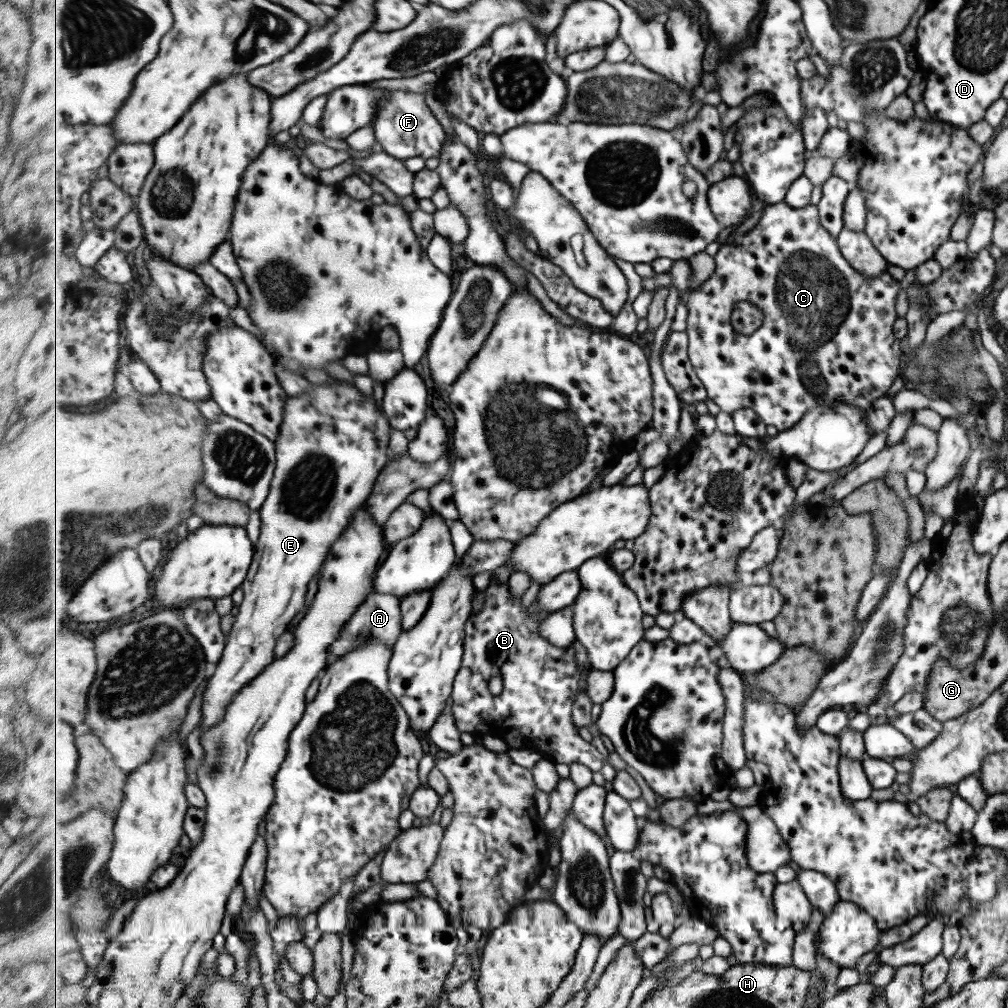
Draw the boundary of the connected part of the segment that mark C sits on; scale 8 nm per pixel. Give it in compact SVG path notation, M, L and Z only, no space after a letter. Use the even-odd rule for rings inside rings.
M781 202L775 205L767 205L760 221L754 229L745 233L738 245L724 245L717 253L716 271L711 275L707 282L703 282L699 289L693 291L687 297L687 309L689 309L688 327L686 333L689 337L689 356L699 378L702 378L708 396L723 411L730 416L738 410L753 409L763 419L765 424L778 428L780 433L785 432L798 425L809 409L816 408L817 405L834 405L835 403L847 403L862 411L867 410L876 398L887 396L888 388L893 382L893 377L899 370L899 338L893 334L893 321L896 319L894 305L897 293L900 291L901 283L895 281L887 272L882 272L877 278L867 278L851 263L843 257L842 252L836 242L836 236L829 235L819 221L819 212L816 206L805 206L796 208L789 206L788 203ZM739 301L749 301L757 304L765 311L764 324L761 325L753 334L741 334L736 330L735 321L732 319L736 304ZM823 330L833 330L829 338L823 342Z

